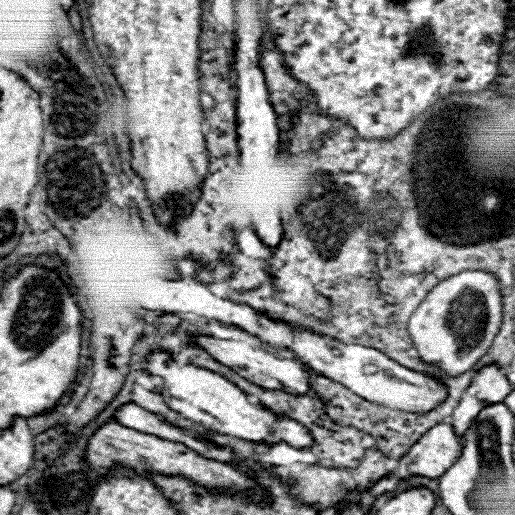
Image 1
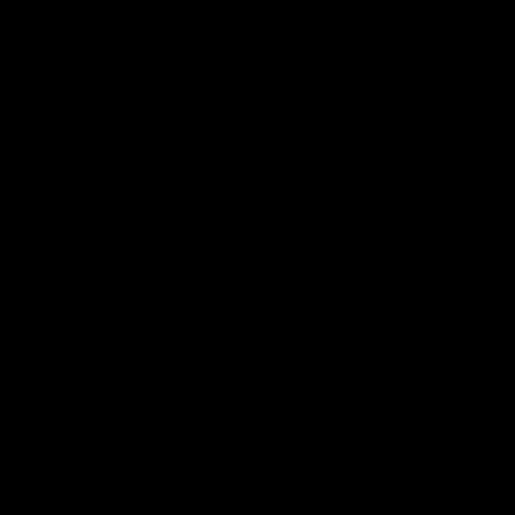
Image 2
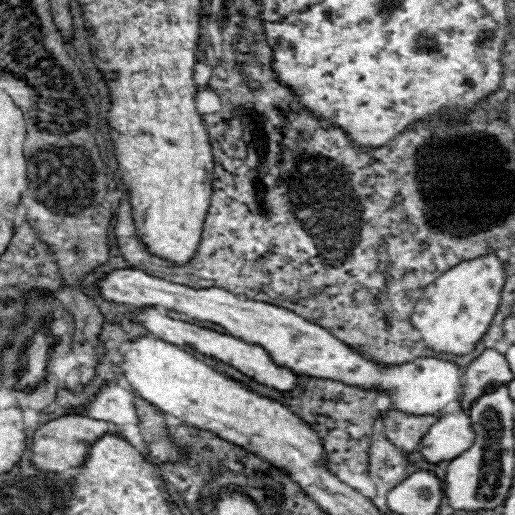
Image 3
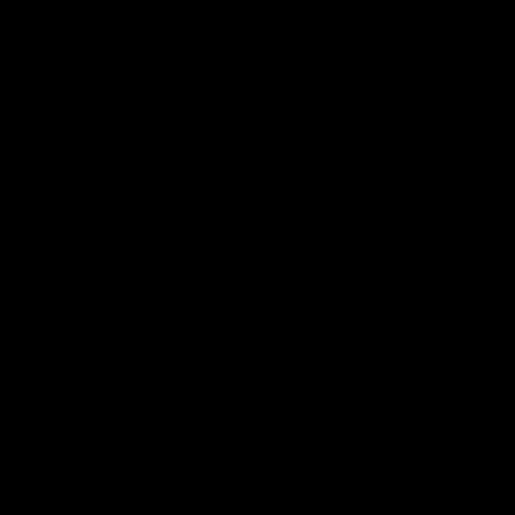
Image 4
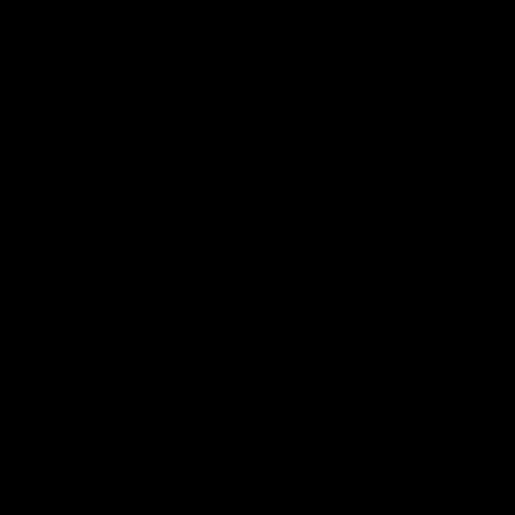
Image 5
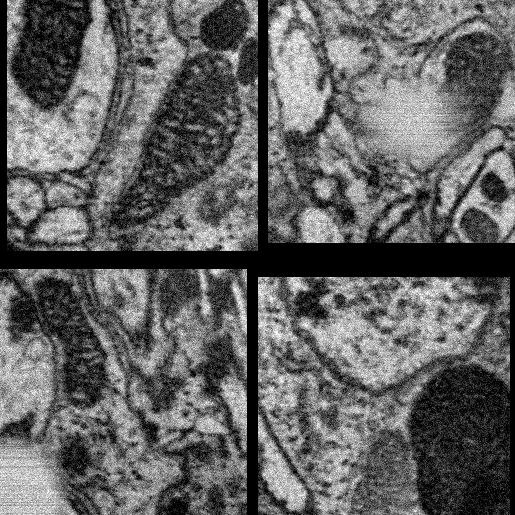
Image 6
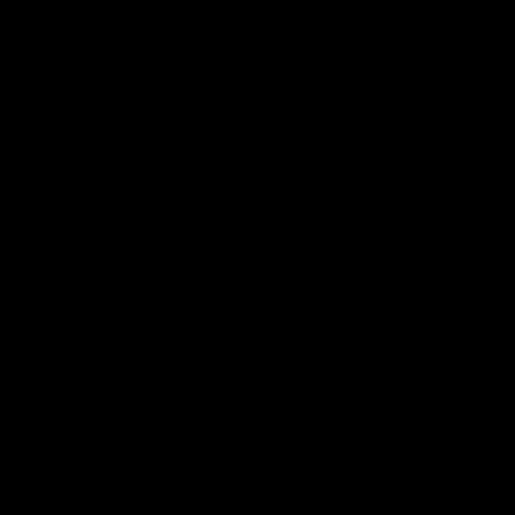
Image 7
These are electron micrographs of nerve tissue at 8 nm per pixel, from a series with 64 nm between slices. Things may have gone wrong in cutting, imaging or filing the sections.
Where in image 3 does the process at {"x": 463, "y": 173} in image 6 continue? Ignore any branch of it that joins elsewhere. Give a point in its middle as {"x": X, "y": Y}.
{"x": 491, "y": 368}

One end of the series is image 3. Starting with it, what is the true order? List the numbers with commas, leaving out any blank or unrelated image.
3, 1, 6

